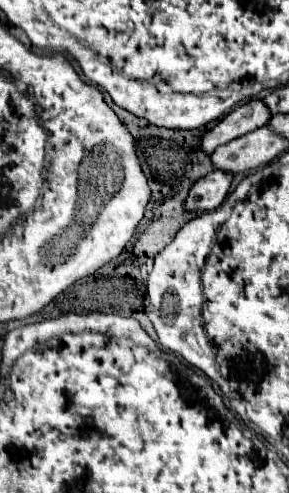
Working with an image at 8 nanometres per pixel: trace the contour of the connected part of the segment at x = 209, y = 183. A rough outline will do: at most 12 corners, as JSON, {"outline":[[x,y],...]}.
{"outline":[[211,171],[191,187],[189,211],[211,211],[223,203],[233,175]]}

